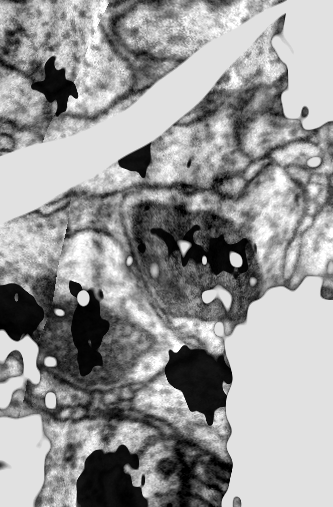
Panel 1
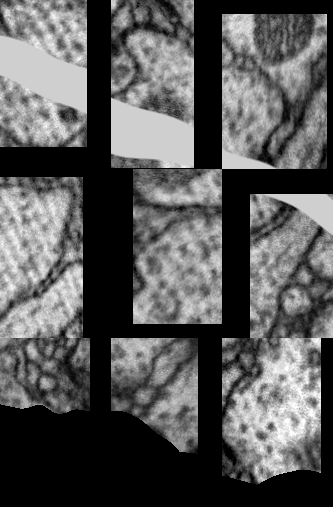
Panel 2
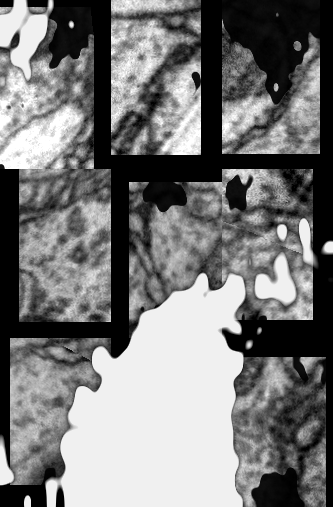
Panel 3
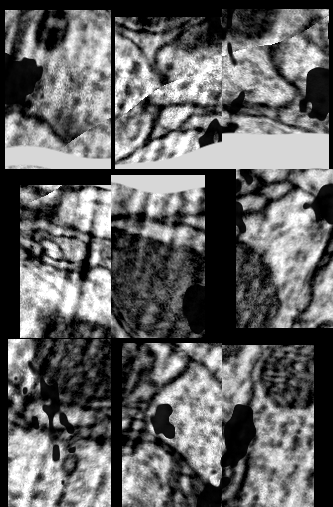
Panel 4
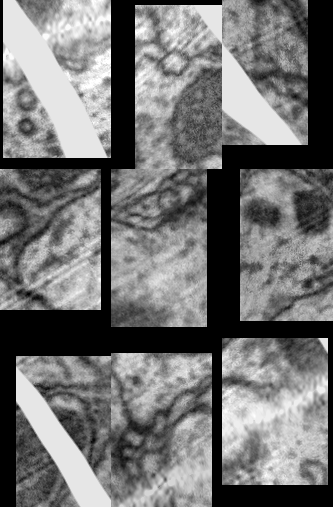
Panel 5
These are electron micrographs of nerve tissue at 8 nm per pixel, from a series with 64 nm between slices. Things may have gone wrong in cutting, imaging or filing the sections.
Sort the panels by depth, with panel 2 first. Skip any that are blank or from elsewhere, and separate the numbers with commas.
2, 3, 5, 1, 4

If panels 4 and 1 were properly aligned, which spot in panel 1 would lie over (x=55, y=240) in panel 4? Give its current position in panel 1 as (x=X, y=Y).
(x=13, y=133)

